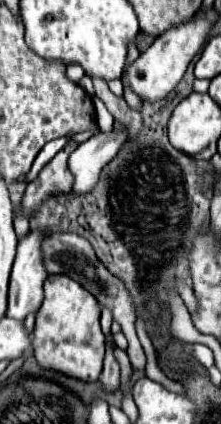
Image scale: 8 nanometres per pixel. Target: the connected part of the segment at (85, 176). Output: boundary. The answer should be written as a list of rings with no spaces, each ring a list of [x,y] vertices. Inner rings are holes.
[[[127,131],[123,133],[99,133],[99,137],[91,137],[85,143],[77,145],[77,149],[69,155],[69,171],[73,173],[73,195],[85,195],[89,193],[103,171],[103,167],[117,155],[123,137],[127,137]]]

